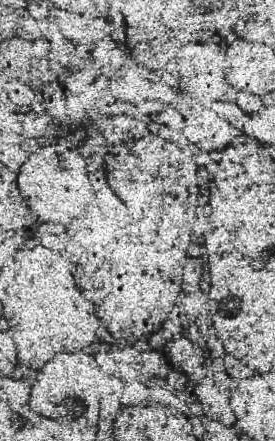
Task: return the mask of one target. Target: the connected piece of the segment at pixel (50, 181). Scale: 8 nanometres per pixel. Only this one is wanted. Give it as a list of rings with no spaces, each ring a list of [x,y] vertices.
[[[57,144],[39,146],[25,158],[17,174],[17,194],[21,196],[25,208],[29,208],[29,212],[35,218],[57,226],[67,226],[73,218],[77,218],[83,212],[89,198],[89,190],[91,184],[85,162],[77,154]]]

